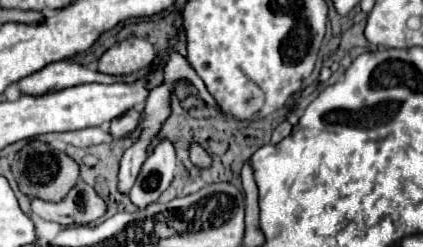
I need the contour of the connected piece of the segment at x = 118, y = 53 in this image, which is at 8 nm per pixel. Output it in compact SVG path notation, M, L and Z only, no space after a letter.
M127 38L119 44L113 44L97 64L97 70L103 74L125 76L137 70L147 68L155 58L155 48L147 38Z

